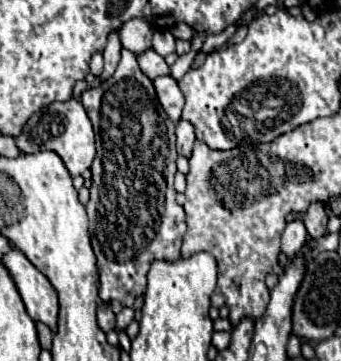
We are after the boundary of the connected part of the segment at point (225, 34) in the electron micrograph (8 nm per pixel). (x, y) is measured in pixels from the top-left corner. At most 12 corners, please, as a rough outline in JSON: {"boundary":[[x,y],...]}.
{"boundary":[[237,22],[220,34],[205,38],[200,51],[210,53],[227,42],[237,31]]}

